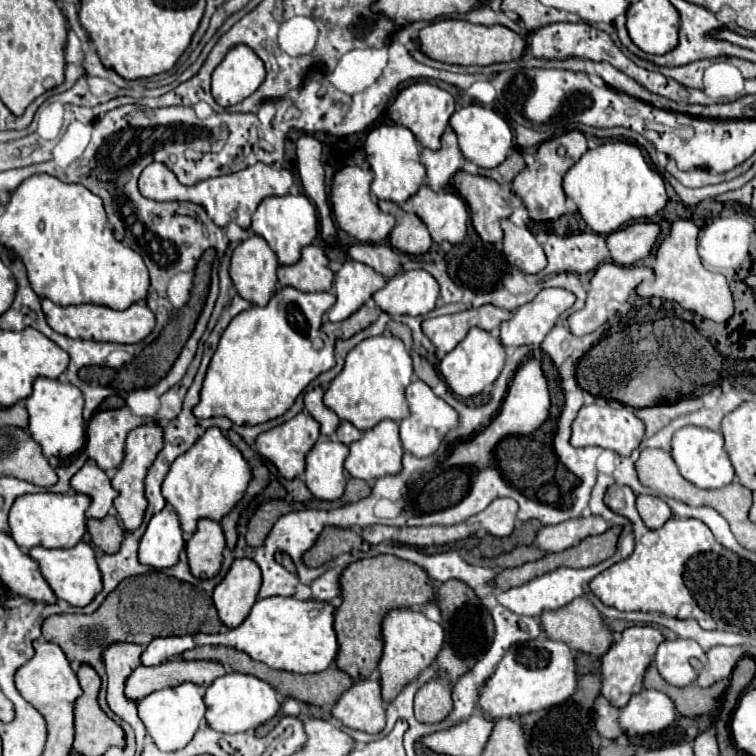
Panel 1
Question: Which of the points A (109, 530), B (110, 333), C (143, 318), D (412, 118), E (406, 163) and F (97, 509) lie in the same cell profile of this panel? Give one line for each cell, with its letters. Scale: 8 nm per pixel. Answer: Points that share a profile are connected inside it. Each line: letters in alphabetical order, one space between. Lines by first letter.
A
B C
D
E
F

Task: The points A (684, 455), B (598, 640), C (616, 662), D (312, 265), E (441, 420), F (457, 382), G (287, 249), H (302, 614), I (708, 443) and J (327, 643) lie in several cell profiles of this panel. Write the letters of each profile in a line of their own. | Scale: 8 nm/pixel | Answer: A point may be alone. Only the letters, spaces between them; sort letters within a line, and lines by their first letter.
A I
B
C
D
E
F
G
H J

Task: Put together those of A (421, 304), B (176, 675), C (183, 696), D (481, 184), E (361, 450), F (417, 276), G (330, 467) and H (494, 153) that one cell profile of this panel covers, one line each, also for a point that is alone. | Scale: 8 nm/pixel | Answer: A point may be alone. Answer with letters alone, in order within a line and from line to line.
A F
B
C
D
E
G
H

